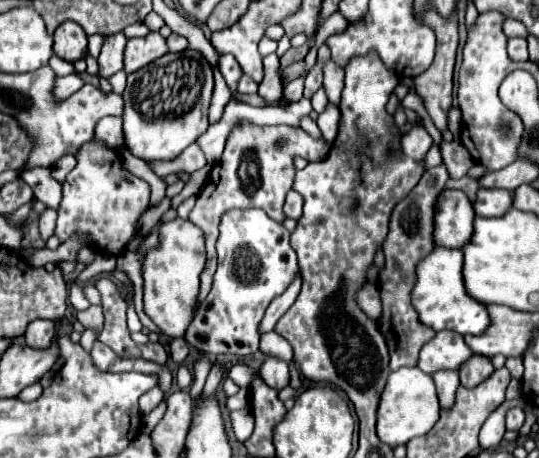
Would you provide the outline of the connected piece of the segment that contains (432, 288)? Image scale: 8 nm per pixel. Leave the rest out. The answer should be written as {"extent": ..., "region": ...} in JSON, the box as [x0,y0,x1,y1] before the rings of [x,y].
{"extent":[411,248,491,336],"region":[[[435,248],[427,258],[423,258],[417,266],[417,284],[411,292],[411,300],[415,310],[419,312],[419,320],[439,330],[453,330],[461,336],[465,334],[483,334],[491,326],[487,306],[471,298],[463,284],[463,252]]]}

